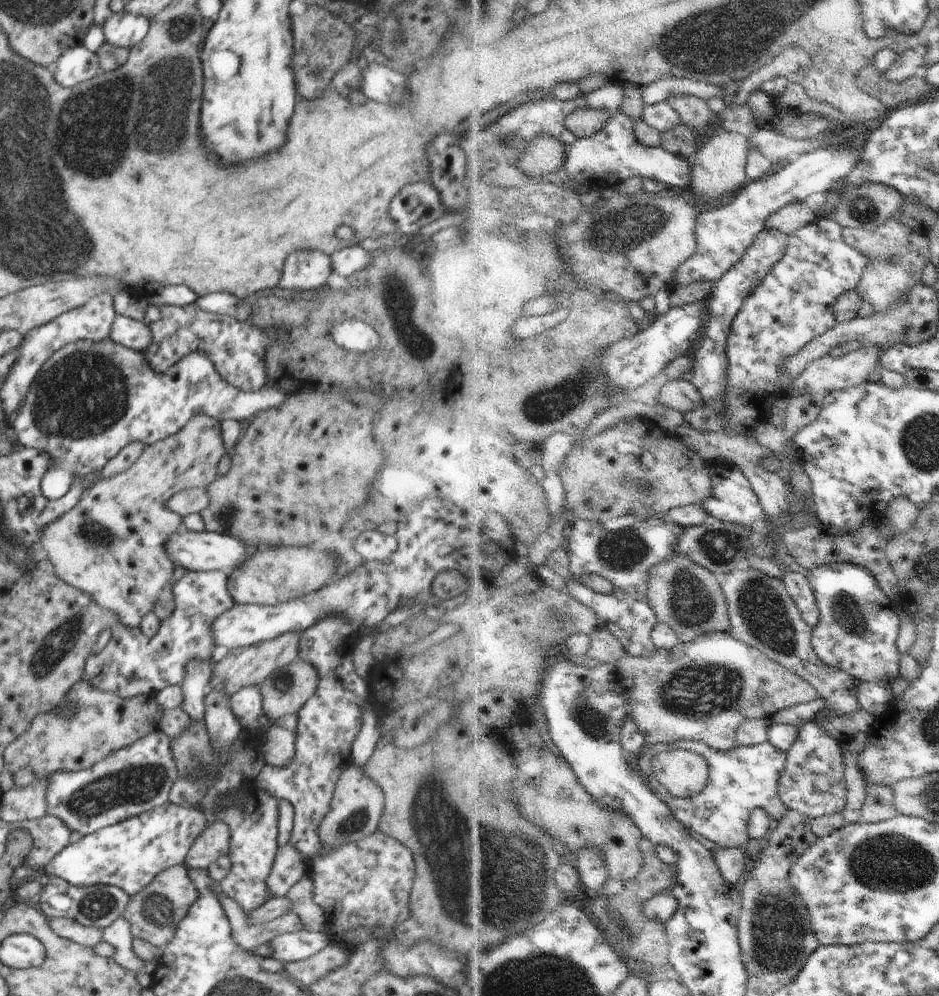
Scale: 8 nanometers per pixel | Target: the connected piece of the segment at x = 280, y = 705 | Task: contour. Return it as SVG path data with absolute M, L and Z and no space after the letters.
M300 659L273 672L258 686L263 698L261 703L264 714L272 724L281 716L296 714L314 696L318 679L317 670Z

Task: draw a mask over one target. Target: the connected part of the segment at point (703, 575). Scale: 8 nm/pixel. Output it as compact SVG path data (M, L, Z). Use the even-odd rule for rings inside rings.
M676 554L674 558L657 564L651 572L648 598L650 604L657 610L660 623L668 623L680 637L681 642L696 640L706 633L731 631L732 621L729 611L729 602L723 588L723 578L709 568L698 564L690 555Z

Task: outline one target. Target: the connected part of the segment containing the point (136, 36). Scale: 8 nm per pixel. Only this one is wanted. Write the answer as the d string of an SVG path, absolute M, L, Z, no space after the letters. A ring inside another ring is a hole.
M125 10L118 11L105 22L103 31L111 45L131 49L148 34L149 19Z

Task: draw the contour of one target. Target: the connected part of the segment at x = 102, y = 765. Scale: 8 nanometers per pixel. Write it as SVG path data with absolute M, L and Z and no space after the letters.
M154 730L130 746L108 755L92 768L54 771L48 777L46 789L47 814L59 818L72 832L76 830L86 836L163 805L168 802L170 789L177 779L177 760L171 749L171 741L161 730Z

